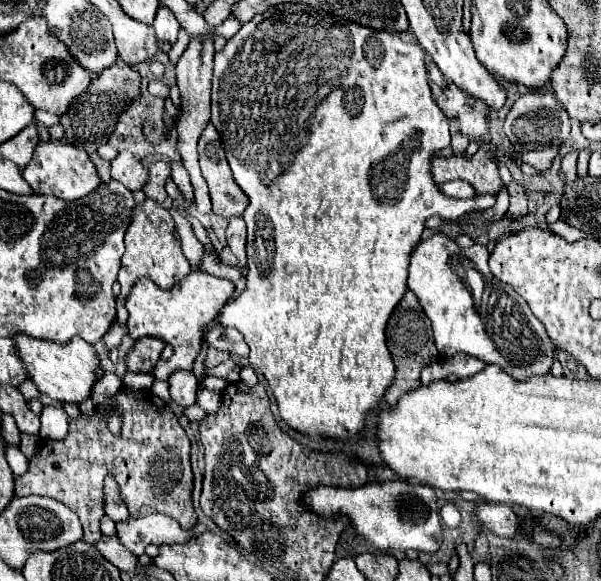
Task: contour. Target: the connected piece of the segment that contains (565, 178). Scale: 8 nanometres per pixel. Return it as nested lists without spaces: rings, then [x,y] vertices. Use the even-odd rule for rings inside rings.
[[[578,149],[570,151],[561,161],[560,177],[564,186],[571,184],[577,179]]]

